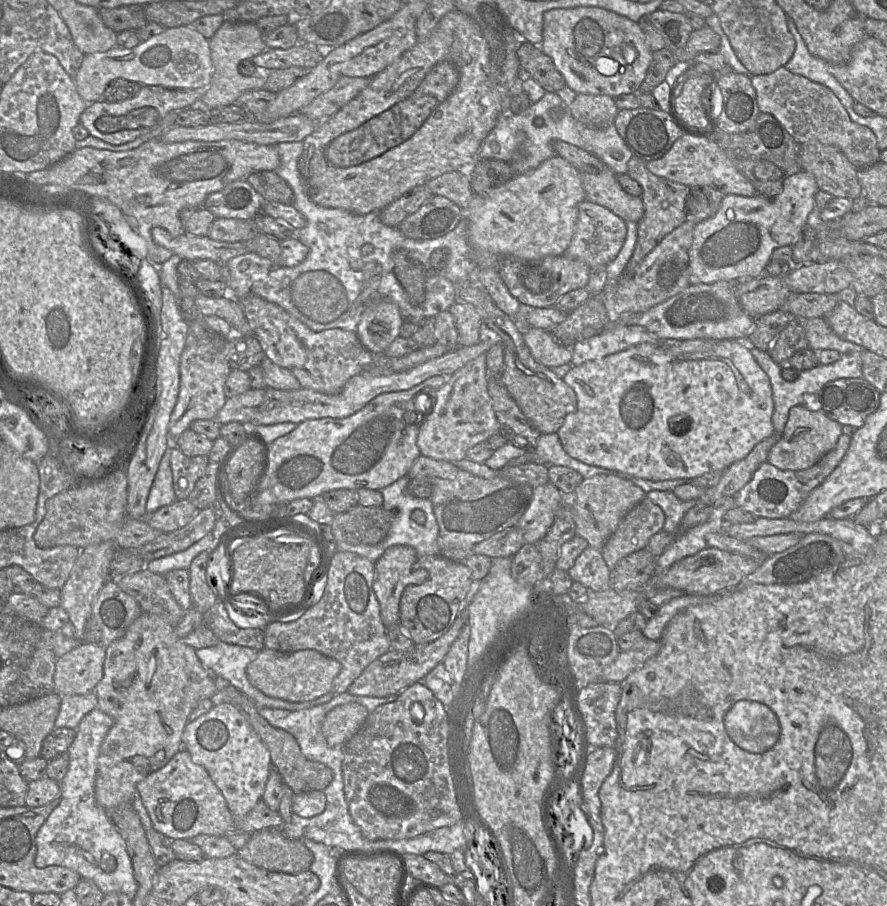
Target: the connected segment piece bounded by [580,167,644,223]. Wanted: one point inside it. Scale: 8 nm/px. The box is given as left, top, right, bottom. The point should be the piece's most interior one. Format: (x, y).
(603, 189)

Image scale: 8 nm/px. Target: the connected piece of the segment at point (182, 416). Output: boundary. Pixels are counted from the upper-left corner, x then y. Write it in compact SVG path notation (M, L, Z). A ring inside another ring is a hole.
M203 318L190 323L180 359L178 400L168 427L171 438L178 438L185 430L190 429L191 424L196 420L214 419L224 406L227 400L224 385L231 371L227 362L229 339L211 330L204 323Z

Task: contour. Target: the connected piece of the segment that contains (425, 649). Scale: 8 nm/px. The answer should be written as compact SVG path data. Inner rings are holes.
M474 581L472 588L468 591L465 599L459 607L459 614L455 618L449 630L440 638L425 645L415 645L410 651L400 652L390 649L374 661L372 661L348 688L348 693L355 696L387 697L399 694L412 684L422 681L425 676L442 663L451 645L460 634L464 624L468 621L468 606L477 593L481 581Z

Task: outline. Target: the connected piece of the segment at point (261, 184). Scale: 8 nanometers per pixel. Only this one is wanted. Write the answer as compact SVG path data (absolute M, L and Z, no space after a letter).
M275 171L251 173L246 177L246 181L262 196L264 201L293 203L294 193L291 187Z

